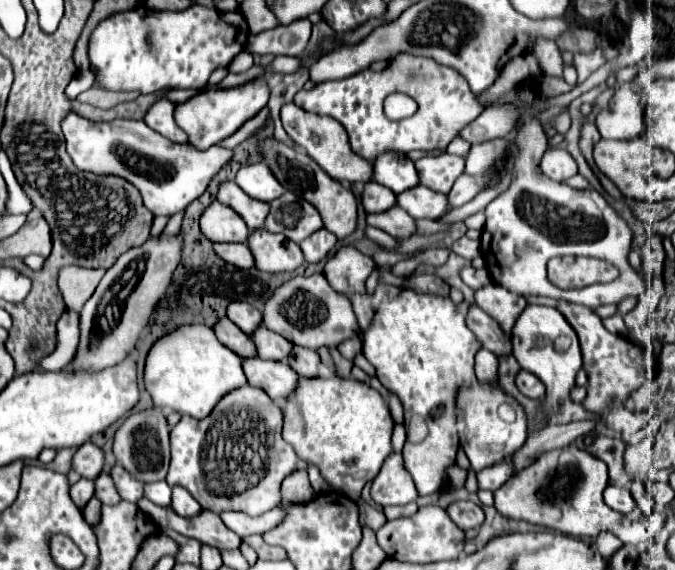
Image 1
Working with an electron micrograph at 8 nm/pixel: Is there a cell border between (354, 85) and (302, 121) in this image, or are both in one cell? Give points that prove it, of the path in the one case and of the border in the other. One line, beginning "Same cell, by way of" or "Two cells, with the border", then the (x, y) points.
Two cells, with the border (293, 103), (296, 103), (306, 112), (331, 116), (334, 120), (337, 120), (346, 130), (352, 150), (358, 156), (362, 156), (363, 159), (371, 161)

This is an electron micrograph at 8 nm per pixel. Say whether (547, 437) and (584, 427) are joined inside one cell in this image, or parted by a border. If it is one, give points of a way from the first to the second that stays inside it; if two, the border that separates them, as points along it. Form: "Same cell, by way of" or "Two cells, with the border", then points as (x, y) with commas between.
Same cell, by way of (565, 436)

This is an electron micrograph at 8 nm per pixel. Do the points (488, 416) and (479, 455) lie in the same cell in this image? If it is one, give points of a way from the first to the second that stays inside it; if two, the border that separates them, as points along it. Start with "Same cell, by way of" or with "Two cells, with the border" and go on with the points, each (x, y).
Same cell, by way of (483, 436)

